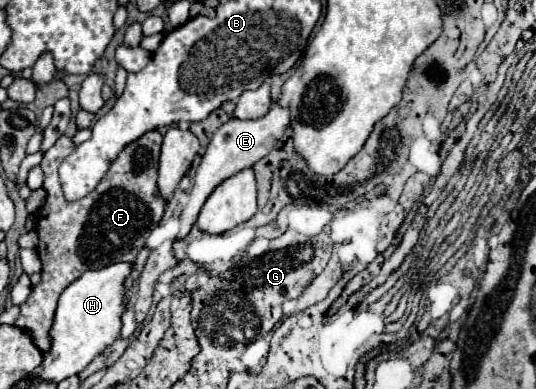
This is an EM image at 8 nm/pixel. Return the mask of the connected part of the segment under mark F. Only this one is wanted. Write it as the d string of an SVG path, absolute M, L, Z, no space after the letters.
M148 131L134 143L126 145L118 159L110 165L100 185L80 201L68 203L60 189L58 165L74 151L74 147L72 139L62 135L54 147L46 151L40 163L44 171L42 187L48 191L48 199L36 217L36 231L40 237L36 251L42 261L42 279L32 289L28 301L20 305L20 317L16 319L16 327L32 331L34 343L40 351L48 351L50 347L50 319L54 317L60 293L88 269L102 269L116 261L134 259L130 253L144 247L146 237L160 223L166 205L156 187L158 157L162 147L160 131Z

